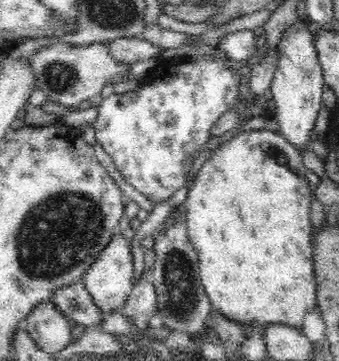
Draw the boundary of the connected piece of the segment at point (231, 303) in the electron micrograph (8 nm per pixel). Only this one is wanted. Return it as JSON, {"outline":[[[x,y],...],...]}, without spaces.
{"outline":[[[266,129],[248,130],[234,135],[229,141],[218,145],[192,180],[185,201],[181,204],[186,210],[184,220],[188,228],[188,238],[194,250],[198,253],[200,282],[204,284],[204,290],[212,303],[213,309],[224,317],[239,323],[240,325],[288,325],[301,330],[304,325],[304,315],[311,313],[318,304],[316,292],[314,247],[312,246],[312,224],[310,223],[310,188],[306,171],[309,168],[309,159],[298,151],[296,146],[287,143],[284,136]]]}

